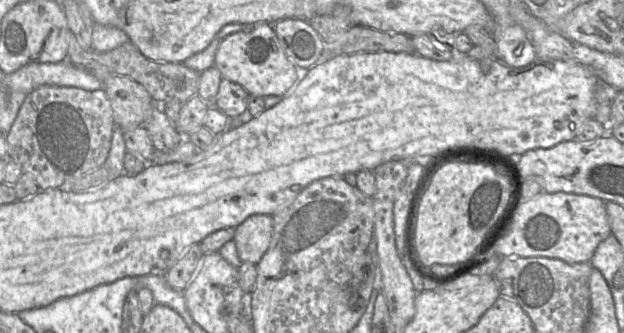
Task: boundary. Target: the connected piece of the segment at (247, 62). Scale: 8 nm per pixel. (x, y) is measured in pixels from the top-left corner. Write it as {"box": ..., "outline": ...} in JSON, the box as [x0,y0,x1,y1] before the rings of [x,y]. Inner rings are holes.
{"box":[214,22,297,98],"outline":[[[266,22],[252,23],[255,28],[250,32],[239,31],[223,38],[215,54],[214,66],[220,71],[224,79],[241,85],[249,95],[263,98],[274,95],[283,97],[292,93],[297,83],[296,66],[287,57],[273,28],[273,24]]]}

